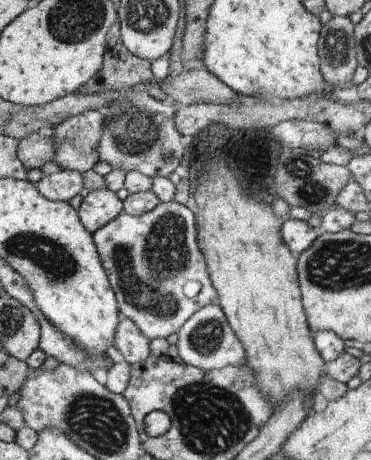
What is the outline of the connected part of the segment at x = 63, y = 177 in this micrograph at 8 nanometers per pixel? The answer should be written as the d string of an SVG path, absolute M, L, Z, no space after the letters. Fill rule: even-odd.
M59 170L35 183L39 193L55 202L67 202L81 192L84 177L79 171Z

